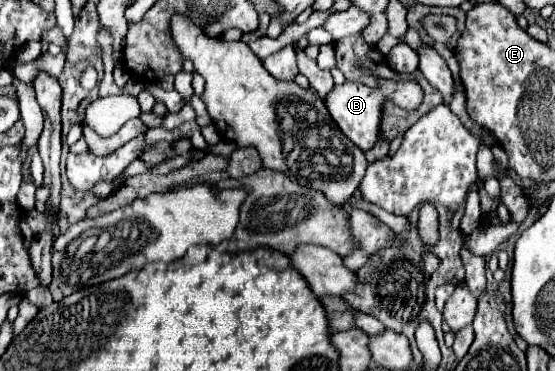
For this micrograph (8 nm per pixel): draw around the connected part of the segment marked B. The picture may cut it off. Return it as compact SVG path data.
M346 81L344 85L334 87L334 91L330 91L330 97L326 97L326 107L328 107L332 119L338 123L342 133L354 145L358 145L364 153L370 151L378 141L384 103L386 103L386 97L380 93L380 89L370 89L368 85L350 83L350 81Z

